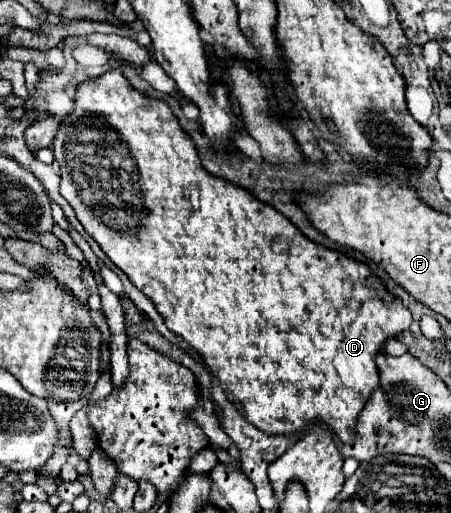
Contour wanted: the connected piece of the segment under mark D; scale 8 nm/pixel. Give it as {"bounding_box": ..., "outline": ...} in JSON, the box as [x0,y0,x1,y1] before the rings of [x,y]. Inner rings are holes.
{"bounding_box":[51,69,411,443],"outline":[[[109,69],[101,77],[95,77],[95,79],[89,79],[89,81],[83,81],[77,85],[75,107],[67,117],[63,117],[51,149],[53,149],[55,161],[61,167],[61,191],[59,193],[73,207],[81,225],[101,245],[103,253],[123,273],[127,273],[131,283],[139,291],[143,291],[147,297],[153,299],[157,311],[161,313],[161,317],[165,317],[165,325],[173,333],[181,335],[203,357],[207,367],[219,379],[223,391],[227,391],[241,405],[243,417],[249,423],[253,423],[257,429],[261,429],[269,435],[283,435],[283,433],[301,431],[311,419],[317,417],[319,421],[327,423],[343,443],[351,443],[355,439],[357,415],[365,407],[365,401],[371,397],[373,389],[379,385],[375,357],[383,349],[383,343],[389,337],[395,337],[397,333],[405,331],[411,325],[409,309],[403,305],[403,301],[399,297],[395,297],[387,291],[385,283],[369,269],[369,265],[359,263],[359,269],[357,269],[357,261],[349,259],[347,255],[343,255],[339,251],[331,251],[319,243],[313,243],[285,215],[275,211],[271,205],[261,203],[247,189],[211,175],[201,165],[191,137],[181,129],[181,125],[179,125],[177,117],[171,113],[169,105],[165,101],[157,101],[157,99],[149,99],[149,97],[141,95],[123,77],[123,73],[119,69]],[[275,235],[281,235],[281,243],[289,245],[283,253],[271,251]]]}

